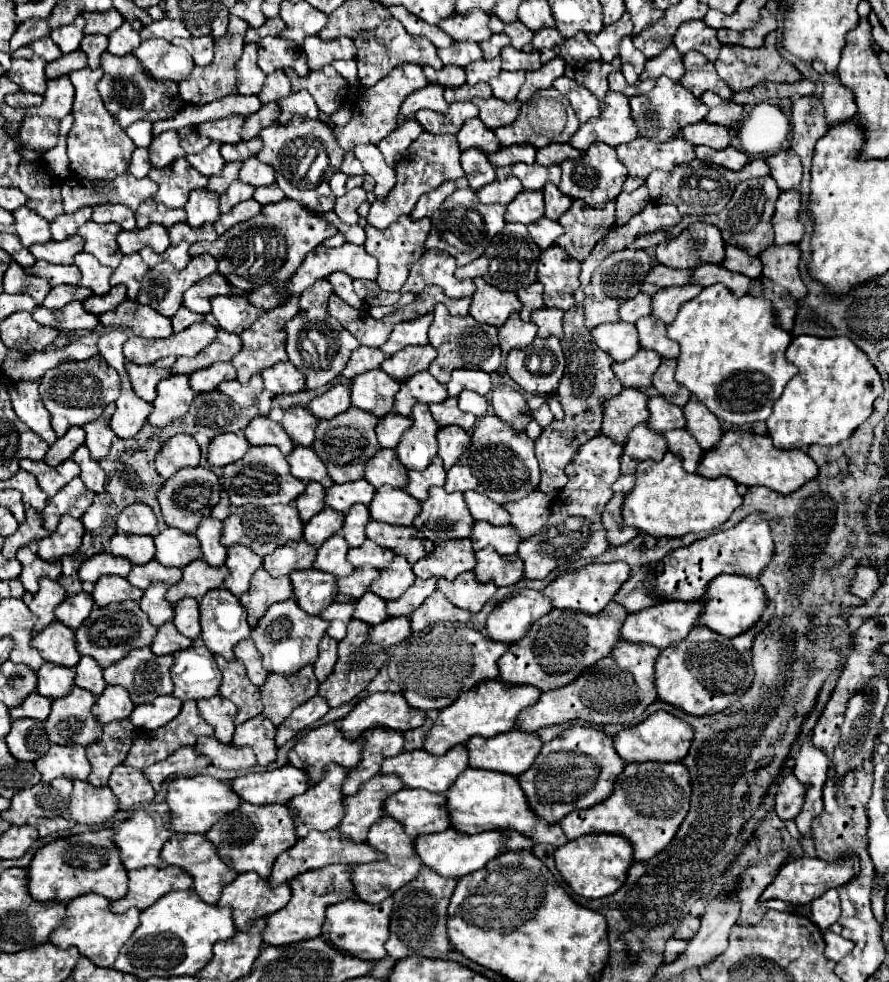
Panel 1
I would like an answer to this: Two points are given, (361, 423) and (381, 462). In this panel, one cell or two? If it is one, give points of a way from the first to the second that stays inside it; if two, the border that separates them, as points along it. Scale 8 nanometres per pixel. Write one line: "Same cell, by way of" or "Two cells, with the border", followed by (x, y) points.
Two cells, with the border (364, 477), (364, 471), (367, 460), (369, 458), (372, 458), (382, 447)

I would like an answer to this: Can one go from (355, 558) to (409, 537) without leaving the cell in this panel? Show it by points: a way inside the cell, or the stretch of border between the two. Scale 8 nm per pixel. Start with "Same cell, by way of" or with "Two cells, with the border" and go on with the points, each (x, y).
Two cells, with the border (367, 539), (376, 542), (377, 544), (379, 544), (379, 546), (384, 546), (388, 549), (394, 550), (396, 555)

